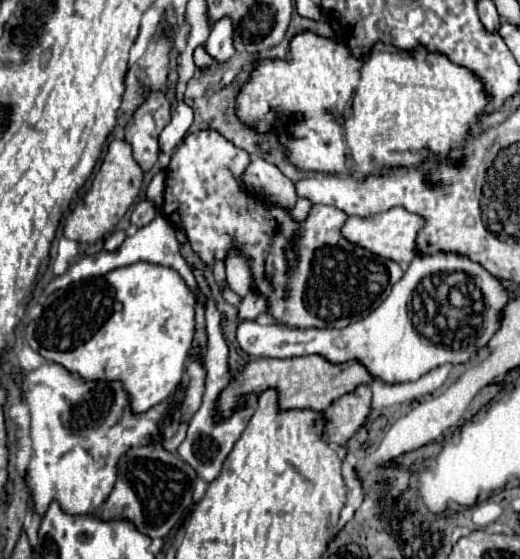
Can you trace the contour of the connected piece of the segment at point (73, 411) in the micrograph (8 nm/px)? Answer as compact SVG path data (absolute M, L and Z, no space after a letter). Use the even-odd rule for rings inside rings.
M45 363L39 369L21 369L23 376L17 383L31 411L35 451L27 469L33 511L43 517L47 507L57 501L69 515L95 515L113 491L119 457L131 447L161 441L159 427L171 409L173 397L143 415L133 415L121 383L83 383L83 379L55 363ZM121 419L123 427L117 427Z

